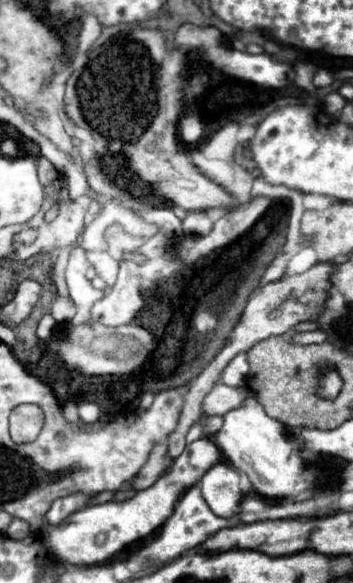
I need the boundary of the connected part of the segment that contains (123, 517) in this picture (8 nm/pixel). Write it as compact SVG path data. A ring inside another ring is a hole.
M199 439L199 441L193 441L185 447L185 451L175 459L173 467L167 469L167 473L163 477L159 477L159 481L155 485L151 485L149 489L145 491L137 491L133 497L129 499L123 499L123 501L109 501L109 503L101 503L101 505L91 505L91 507L85 507L73 515L69 515L59 527L47 527L43 531L43 539L45 539L45 545L47 549L53 551L55 557L59 557L61 561L67 561L71 565L95 565L95 563L105 563L109 561L115 553L119 553L121 549L125 549L127 545L139 541L139 539L145 539L149 537L157 527L161 527L167 517L173 513L175 509L175 503L179 499L179 495L187 489L187 487L193 487L203 475L205 471L209 471L215 463L219 463L219 449L217 445L211 441L211 439Z

